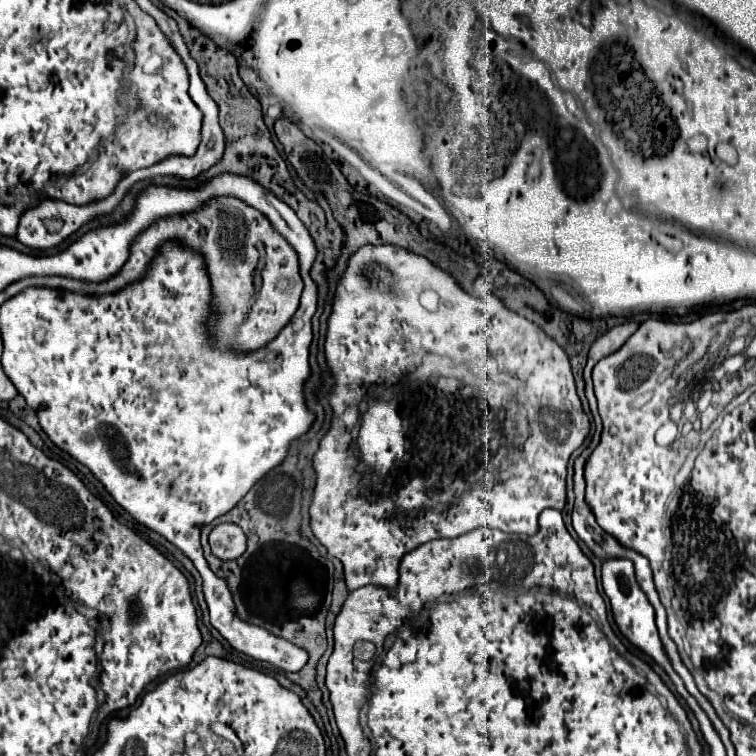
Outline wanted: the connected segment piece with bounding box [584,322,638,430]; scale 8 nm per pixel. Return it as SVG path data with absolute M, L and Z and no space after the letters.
M626 322L626 324L620 324L620 326L614 326L612 330L608 330L604 336L600 336L592 348L590 348L590 354L588 354L588 364L584 368L584 380L586 380L586 398L588 398L588 404L590 404L590 410L592 410L592 416L594 416L594 424L596 424L596 430L602 430L602 424L600 424L600 416L598 416L598 408L596 408L596 396L594 396L594 390L592 390L592 368L598 360L610 356L612 352L616 352L634 332L636 332L638 324L636 322Z

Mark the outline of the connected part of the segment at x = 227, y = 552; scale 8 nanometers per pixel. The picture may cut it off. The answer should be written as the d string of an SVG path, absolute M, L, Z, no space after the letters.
M218 524L210 532L212 554L222 560L234 560L246 552L246 534L240 526Z

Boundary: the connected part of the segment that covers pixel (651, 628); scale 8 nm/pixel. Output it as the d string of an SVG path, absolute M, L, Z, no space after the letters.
M608 558L604 560L604 566L602 566L602 586L604 586L604 592L608 594L610 598L610 604L612 604L612 612L614 612L614 620L620 628L620 632L632 642L636 644L640 650L644 650L646 654L650 654L664 670L666 674L672 678L678 694L688 702L688 706L692 708L692 712L696 714L698 722L700 722L700 730L704 736L718 736L718 732L714 732L714 726L712 722L708 720L706 712L700 708L700 704L686 692L684 684L682 684L682 678L674 672L672 664L670 664L670 658L666 656L666 650L662 648L662 640L658 636L658 628L656 628L656 622L654 622L654 608L652 604L646 600L646 594L642 592L642 588L638 588L638 580L636 580L636 572L634 572L634 564L626 558Z

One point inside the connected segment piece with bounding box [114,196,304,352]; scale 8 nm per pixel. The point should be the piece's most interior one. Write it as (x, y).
(257, 286)

